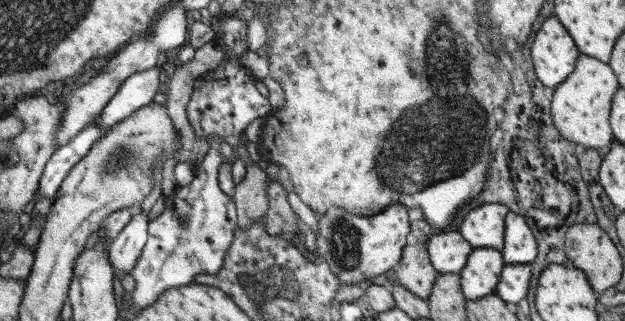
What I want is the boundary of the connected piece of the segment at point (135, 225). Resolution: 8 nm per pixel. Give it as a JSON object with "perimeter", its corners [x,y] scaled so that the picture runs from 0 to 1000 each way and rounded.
{"perimeter":[[[221,642],[211,657],[208,692],[173,763],[171,804],[182,863],[195,872],[218,832],[219,807],[235,751],[238,688],[237,667],[230,667],[227,642]]]}

